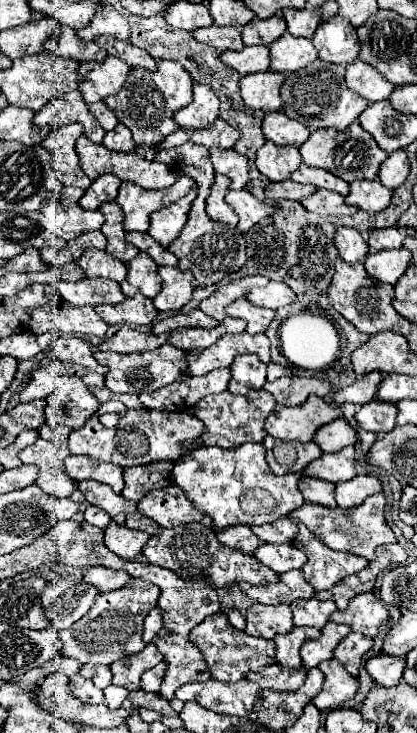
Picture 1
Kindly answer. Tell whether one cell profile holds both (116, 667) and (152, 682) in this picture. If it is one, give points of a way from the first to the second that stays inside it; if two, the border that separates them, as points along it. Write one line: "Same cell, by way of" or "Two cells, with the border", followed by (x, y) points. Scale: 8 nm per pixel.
Two cells, with the border (140, 688), (142, 673), (145, 673), (146, 671), (148, 671), (148, 669), (151, 669), (152, 667), (158, 665), (160, 661), (165, 660)

